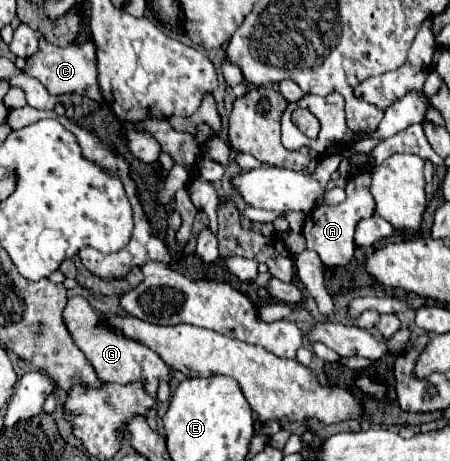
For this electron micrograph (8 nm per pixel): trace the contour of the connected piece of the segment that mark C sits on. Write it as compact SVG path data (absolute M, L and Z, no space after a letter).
M45 38L39 40L39 50L27 58L27 66L23 68L29 76L37 78L51 94L61 96L61 94L81 94L87 96L95 102L101 102L101 90L97 84L97 48L93 40L87 40L85 44L69 44L67 48L59 48L53 44L47 44Z

